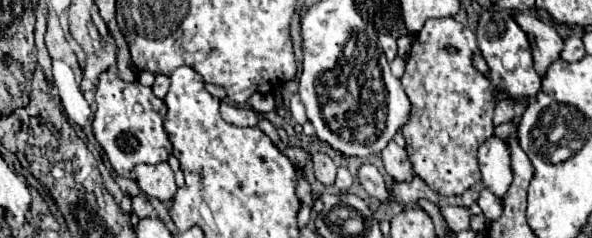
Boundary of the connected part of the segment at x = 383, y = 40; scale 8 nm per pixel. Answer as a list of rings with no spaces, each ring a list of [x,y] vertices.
[[[380,36],[378,42],[380,42],[386,58],[392,62],[396,58],[396,38],[394,36]]]

